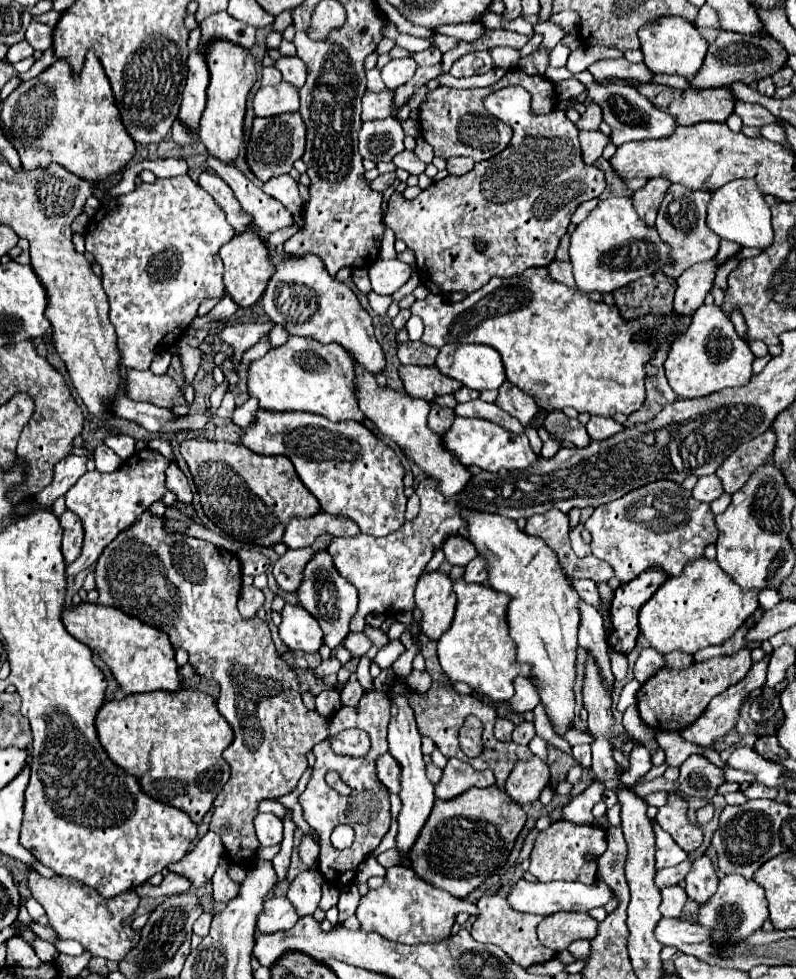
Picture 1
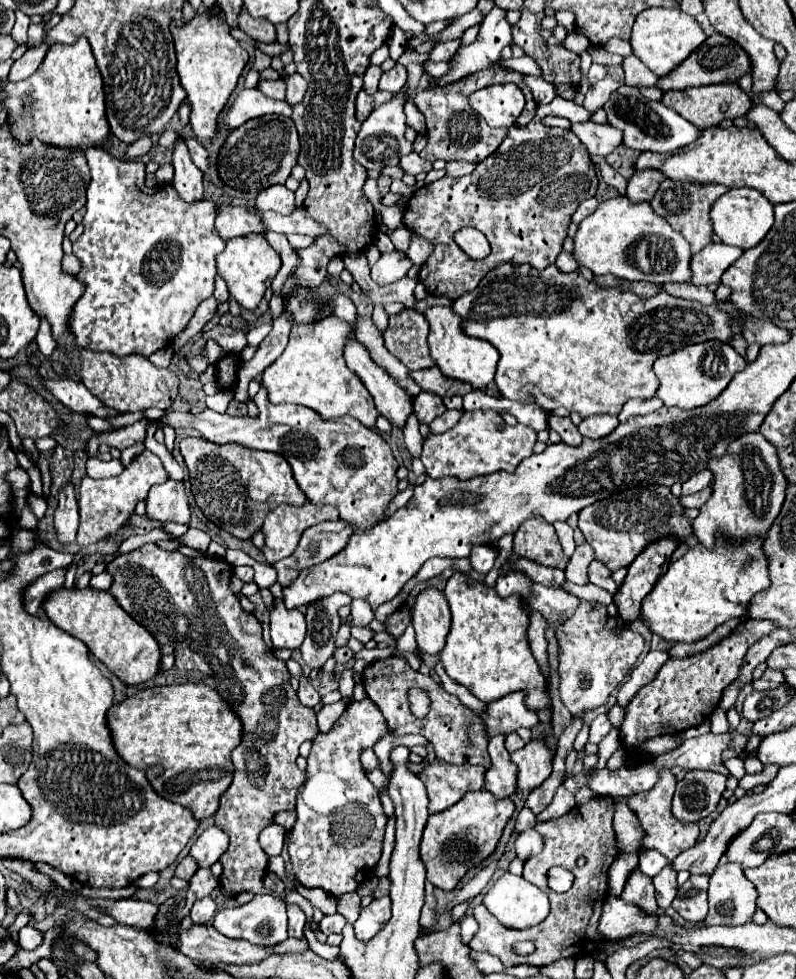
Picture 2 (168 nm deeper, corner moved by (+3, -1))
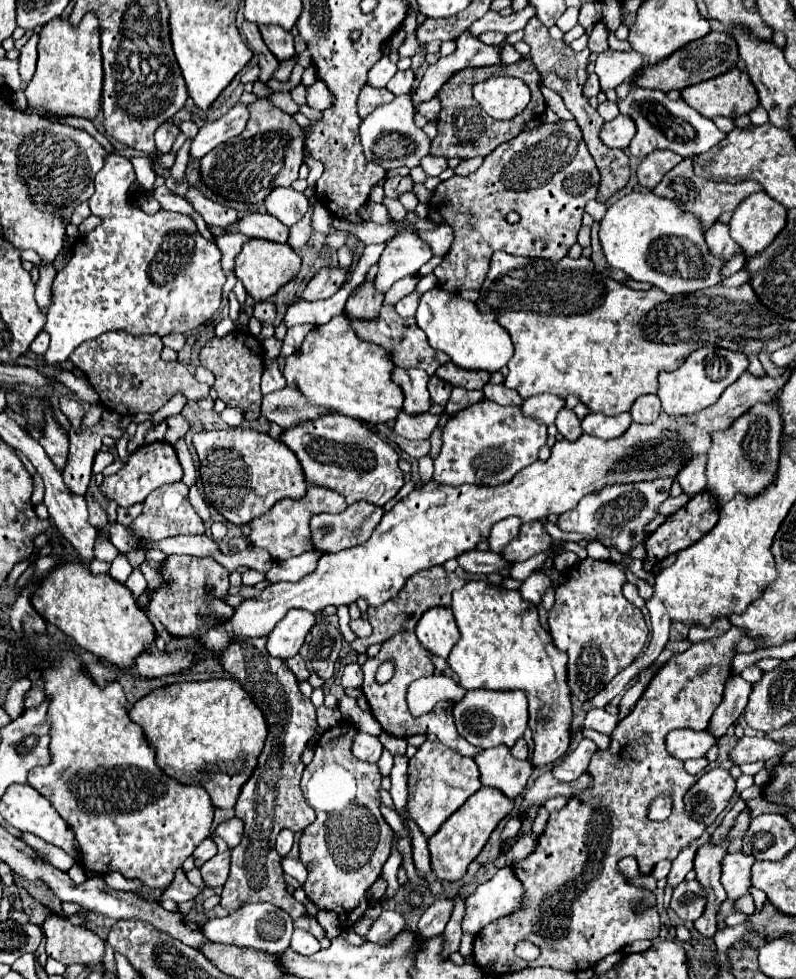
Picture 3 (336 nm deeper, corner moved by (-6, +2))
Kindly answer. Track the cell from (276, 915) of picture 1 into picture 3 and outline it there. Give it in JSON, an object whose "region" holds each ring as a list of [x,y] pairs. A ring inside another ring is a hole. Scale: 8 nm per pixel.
{"region":[[[257,902],[257,904],[245,904],[245,908],[239,908],[227,914],[225,918],[213,918],[205,922],[203,932],[207,932],[209,940],[219,944],[235,944],[235,946],[247,946],[247,948],[279,954],[289,948],[293,934],[293,918],[283,908],[271,902]]]}

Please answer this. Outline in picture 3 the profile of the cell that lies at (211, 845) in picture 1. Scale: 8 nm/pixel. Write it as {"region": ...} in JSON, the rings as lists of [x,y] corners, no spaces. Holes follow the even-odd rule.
{"region":[[[231,818],[231,820],[225,820],[221,822],[217,828],[215,828],[215,834],[227,842],[229,848],[235,848],[239,842],[241,842],[241,836],[243,836],[243,822],[239,818]]]}

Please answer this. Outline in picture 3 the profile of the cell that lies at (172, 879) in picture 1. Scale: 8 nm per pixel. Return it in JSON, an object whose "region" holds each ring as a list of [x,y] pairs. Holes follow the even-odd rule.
{"region":[[[205,838],[205,840],[195,848],[195,852],[193,852],[195,866],[201,868],[201,866],[203,866],[207,860],[211,860],[215,854],[217,854],[217,846],[215,846],[215,842],[213,842],[211,838]]]}

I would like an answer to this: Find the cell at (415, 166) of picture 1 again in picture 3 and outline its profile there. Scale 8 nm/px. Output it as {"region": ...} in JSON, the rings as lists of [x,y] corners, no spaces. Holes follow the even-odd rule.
{"region":[[[425,156],[421,160],[421,168],[425,170],[427,176],[439,176],[445,168],[447,168],[447,160],[445,158],[433,158],[433,156]]]}

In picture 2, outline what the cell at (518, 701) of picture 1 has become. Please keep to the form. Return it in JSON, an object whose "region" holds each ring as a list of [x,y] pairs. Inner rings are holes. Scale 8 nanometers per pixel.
{"region":[[[510,693],[502,699],[496,699],[492,703],[486,703],[484,713],[480,713],[480,719],[484,723],[486,737],[494,735],[508,735],[514,733],[520,727],[534,727],[538,723],[538,715],[524,705],[524,693]]]}

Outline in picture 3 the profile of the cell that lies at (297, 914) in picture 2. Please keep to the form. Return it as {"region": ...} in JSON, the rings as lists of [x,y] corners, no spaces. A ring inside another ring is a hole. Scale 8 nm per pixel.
{"region":[[[295,928],[293,932],[293,938],[291,938],[291,948],[299,954],[315,954],[321,950],[321,944],[319,940],[315,940],[315,936],[311,932],[307,932],[305,928]]]}

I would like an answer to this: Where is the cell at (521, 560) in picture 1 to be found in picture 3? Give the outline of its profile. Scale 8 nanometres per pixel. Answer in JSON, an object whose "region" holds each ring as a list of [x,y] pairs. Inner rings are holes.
{"region":[[[539,554],[539,556],[531,557],[526,561],[514,563],[511,568],[510,577],[520,581],[528,578],[533,572],[541,568],[547,558],[549,558],[547,554]]]}

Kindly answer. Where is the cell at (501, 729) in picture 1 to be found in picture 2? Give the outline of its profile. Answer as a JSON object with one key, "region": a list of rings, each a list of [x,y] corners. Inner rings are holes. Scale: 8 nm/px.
{"region":[[[496,735],[488,741],[488,753],[492,765],[484,775],[484,789],[496,797],[512,797],[516,793],[516,767],[510,753],[504,747],[504,735]]]}

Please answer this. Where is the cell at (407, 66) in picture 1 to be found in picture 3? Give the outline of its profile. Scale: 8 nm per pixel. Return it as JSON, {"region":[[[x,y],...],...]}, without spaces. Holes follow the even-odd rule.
{"region":[[[399,70],[387,84],[387,88],[399,96],[399,94],[407,94],[413,86],[413,72],[411,70]]]}

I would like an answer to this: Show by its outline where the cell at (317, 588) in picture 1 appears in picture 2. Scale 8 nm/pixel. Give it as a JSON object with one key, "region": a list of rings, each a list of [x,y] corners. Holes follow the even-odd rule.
{"region":[[[334,593],[326,599],[320,599],[306,609],[306,639],[300,647],[302,659],[310,669],[322,669],[322,665],[334,653],[334,641],[340,627],[338,609],[352,599],[346,593]]]}

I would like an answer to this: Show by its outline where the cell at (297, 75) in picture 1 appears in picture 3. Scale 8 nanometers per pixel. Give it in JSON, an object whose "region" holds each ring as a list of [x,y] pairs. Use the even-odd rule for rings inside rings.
{"region":[[[317,80],[313,86],[307,88],[307,104],[317,110],[331,106],[331,94],[327,92],[327,86],[321,80]]]}

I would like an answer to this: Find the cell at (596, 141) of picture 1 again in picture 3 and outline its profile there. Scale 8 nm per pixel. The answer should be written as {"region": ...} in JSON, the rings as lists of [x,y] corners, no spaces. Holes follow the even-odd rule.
{"region":[[[619,114],[611,122],[605,122],[601,132],[599,132],[601,142],[605,146],[609,146],[609,148],[625,148],[625,146],[629,146],[633,136],[635,136],[635,124],[633,124],[633,120],[629,116],[623,116],[623,114]]]}

